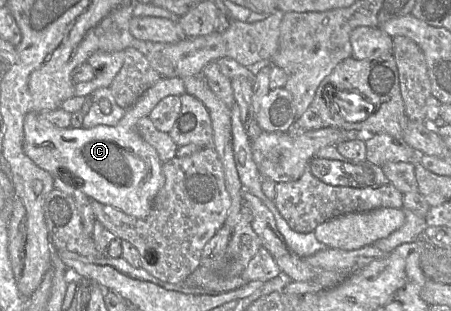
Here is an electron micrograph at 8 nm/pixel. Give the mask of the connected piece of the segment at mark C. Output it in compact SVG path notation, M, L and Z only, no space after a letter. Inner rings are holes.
M172 77L172 78L161 78L156 84L154 84L152 87L150 87L136 102L134 105L132 105L130 108L126 110L125 115L120 120L120 122L116 126L107 126L107 125L98 125L89 129L85 128L59 128L55 125L53 125L51 122L46 120L42 117L42 114L39 112L29 112L25 115L24 118L24 144L23 144L23 151L24 153L40 168L43 169L43 164L51 163L51 166L62 166L63 168L66 168L70 171L70 173L66 173L65 171L62 171L63 177L65 178L68 174L68 179L71 179L72 177L77 179L77 182L72 181L70 183L68 180L66 180L67 183L71 184L75 188L79 188L84 194L86 194L90 199L94 199L102 204L113 206L124 213L128 215L132 215L137 218L144 218L146 217L153 204L153 200L159 190L163 187L165 183L165 177L162 172L162 166L163 163L161 162L157 151L154 147L152 147L150 144L148 144L138 133L137 131L137 122L145 116L149 116L150 112L153 110L153 108L158 104L159 101L161 101L163 98L170 96L170 95L177 95L181 96L184 93L186 93L184 82L182 78L179 77Z

